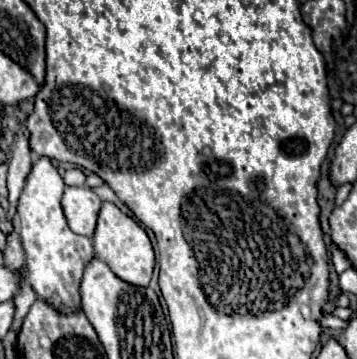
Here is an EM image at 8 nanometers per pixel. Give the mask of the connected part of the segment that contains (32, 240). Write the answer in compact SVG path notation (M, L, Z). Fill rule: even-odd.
M38 158L26 178L26 186L18 202L20 238L26 252L26 278L40 300L52 306L60 314L74 314L82 308L80 304L80 280L84 268L90 264L94 250L88 236L74 234L64 220L60 208L60 196L64 192L64 180L50 164L48 158Z

